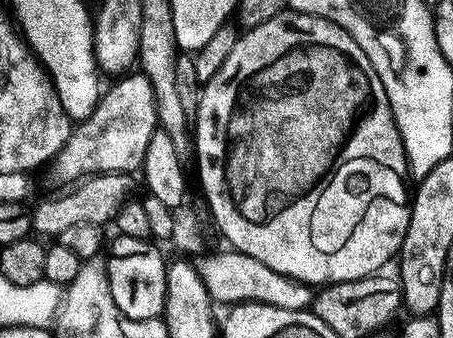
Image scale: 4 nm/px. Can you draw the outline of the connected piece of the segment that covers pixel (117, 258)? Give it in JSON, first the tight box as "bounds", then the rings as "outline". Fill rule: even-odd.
{"bounds":[106,234,166,322],"outline":[[[125,234],[113,239],[106,250],[106,269],[110,296],[114,296],[114,304],[118,304],[121,314],[135,322],[159,319],[164,313],[166,300],[166,257],[164,258],[163,252],[156,247],[159,245],[155,241]]]}

